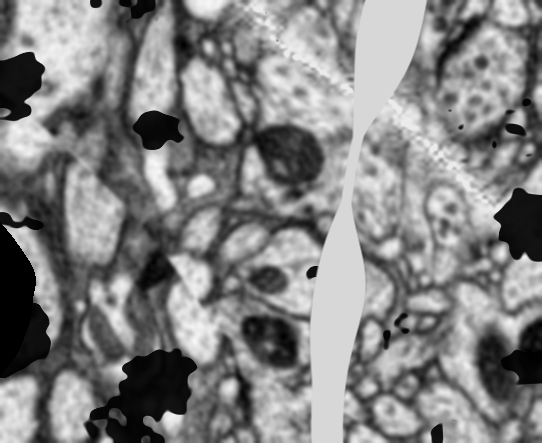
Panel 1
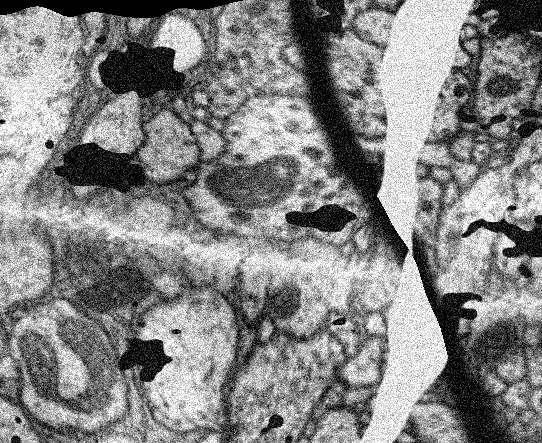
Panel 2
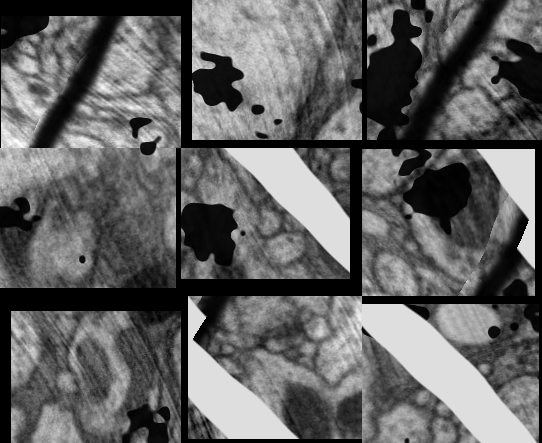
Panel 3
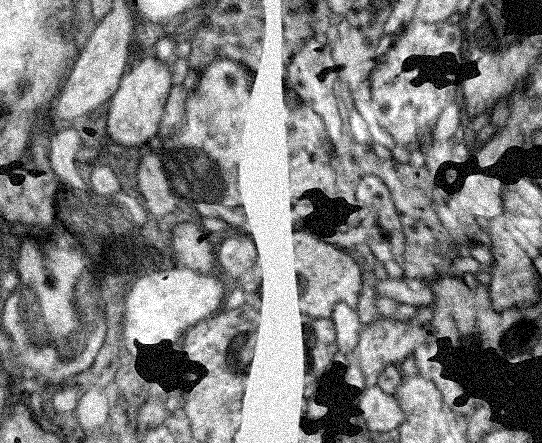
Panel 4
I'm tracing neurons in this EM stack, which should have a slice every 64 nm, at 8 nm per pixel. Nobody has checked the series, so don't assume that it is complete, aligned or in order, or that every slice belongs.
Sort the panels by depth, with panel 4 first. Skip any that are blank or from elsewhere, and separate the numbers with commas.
4, 1, 3, 2

